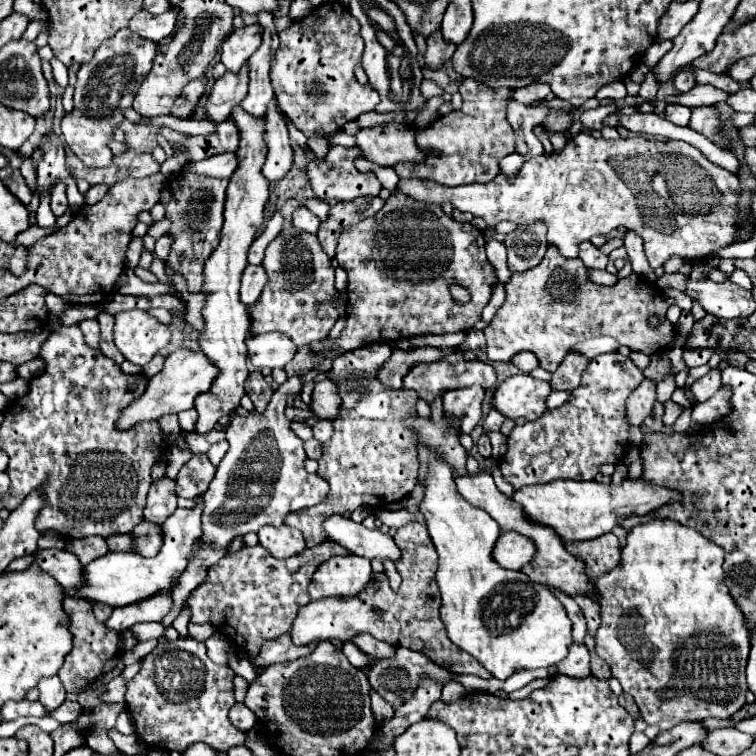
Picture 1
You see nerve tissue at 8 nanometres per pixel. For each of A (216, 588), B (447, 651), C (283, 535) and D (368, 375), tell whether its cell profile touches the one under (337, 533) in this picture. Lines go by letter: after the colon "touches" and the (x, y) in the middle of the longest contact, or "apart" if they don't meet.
A: touches (341, 545)
B: touches (397, 548)
C: apart
D: touches (328, 518)

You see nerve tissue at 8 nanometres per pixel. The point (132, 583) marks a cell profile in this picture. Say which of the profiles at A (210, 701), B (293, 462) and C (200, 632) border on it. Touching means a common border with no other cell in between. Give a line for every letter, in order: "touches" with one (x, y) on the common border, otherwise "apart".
A: apart
B: touches (200, 518)
C: apart

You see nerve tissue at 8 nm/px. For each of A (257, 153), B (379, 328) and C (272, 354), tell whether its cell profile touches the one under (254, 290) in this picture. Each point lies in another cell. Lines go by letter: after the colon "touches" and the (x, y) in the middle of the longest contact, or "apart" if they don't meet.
A: touches (239, 287)
B: apart
C: apart

